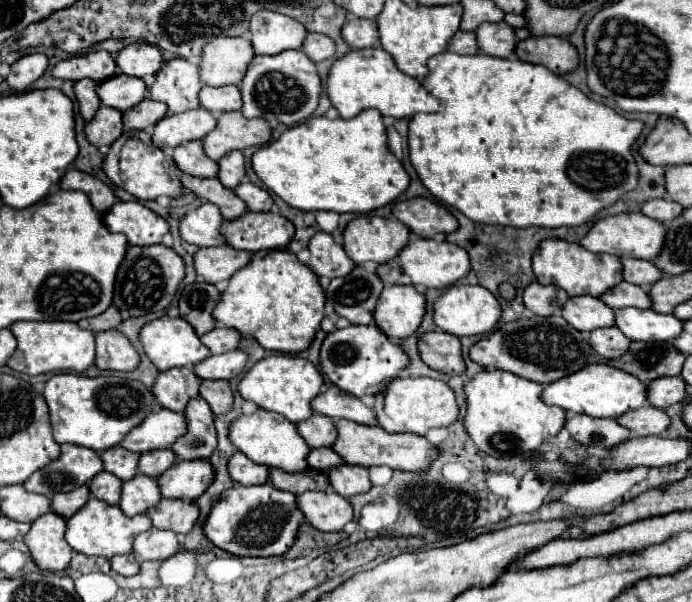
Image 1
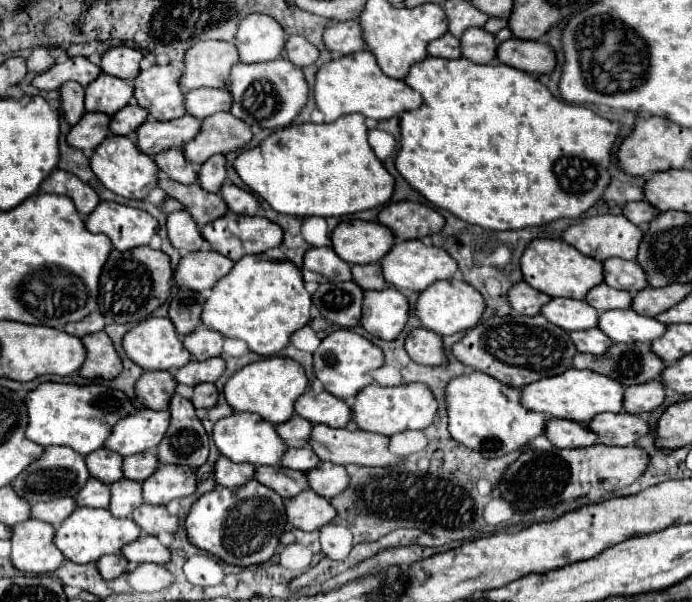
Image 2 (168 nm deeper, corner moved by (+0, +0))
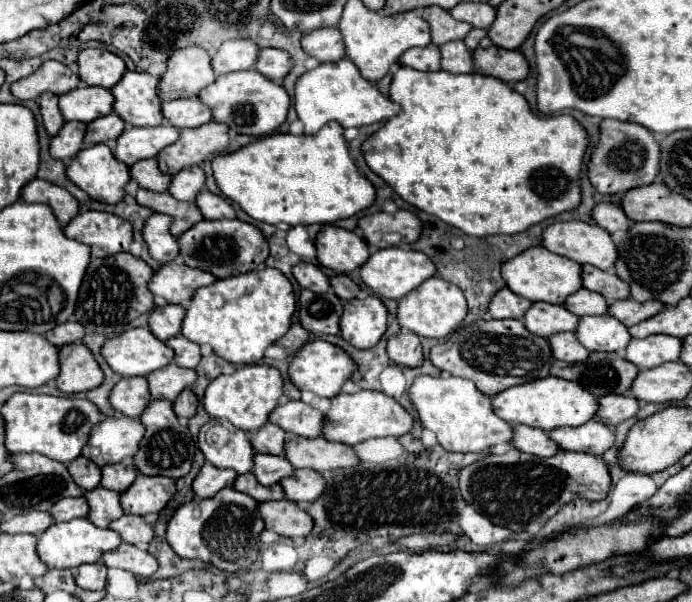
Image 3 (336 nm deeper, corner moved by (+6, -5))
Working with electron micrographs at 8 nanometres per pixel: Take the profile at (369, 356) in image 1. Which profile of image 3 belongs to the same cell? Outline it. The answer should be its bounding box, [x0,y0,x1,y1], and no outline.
[288,340,356,398]

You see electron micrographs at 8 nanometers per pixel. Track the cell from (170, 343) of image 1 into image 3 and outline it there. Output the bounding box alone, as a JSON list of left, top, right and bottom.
[102,328,172,376]

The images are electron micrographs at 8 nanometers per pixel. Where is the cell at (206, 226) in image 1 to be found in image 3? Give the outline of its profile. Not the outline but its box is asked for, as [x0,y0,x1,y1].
[142,214,180,264]

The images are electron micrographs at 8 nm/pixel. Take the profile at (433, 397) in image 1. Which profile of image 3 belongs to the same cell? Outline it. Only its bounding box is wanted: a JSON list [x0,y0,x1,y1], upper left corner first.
[322,390,412,444]

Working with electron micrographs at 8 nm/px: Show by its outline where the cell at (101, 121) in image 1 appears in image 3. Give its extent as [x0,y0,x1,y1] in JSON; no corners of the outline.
[50,122,84,160]

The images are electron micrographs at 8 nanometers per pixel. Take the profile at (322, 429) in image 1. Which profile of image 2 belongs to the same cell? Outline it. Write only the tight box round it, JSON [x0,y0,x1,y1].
[276,415,314,447]

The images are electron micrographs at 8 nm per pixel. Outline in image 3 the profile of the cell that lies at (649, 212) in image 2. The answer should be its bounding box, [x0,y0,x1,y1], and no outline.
[592,202,628,234]

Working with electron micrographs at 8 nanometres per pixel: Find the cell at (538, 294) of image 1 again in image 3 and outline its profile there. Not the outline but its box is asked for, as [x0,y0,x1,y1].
[488,288,530,318]

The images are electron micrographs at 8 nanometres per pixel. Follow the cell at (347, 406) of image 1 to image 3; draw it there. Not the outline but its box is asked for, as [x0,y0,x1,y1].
[270,400,324,438]

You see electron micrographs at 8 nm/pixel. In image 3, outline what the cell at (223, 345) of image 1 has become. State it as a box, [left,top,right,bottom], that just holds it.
[166,336,200,368]

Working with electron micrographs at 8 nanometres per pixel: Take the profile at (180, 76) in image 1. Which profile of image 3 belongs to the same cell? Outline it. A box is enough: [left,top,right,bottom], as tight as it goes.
[110,72,164,126]

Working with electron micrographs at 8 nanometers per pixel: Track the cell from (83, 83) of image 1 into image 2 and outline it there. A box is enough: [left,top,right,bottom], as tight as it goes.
[60,81,86,125]

